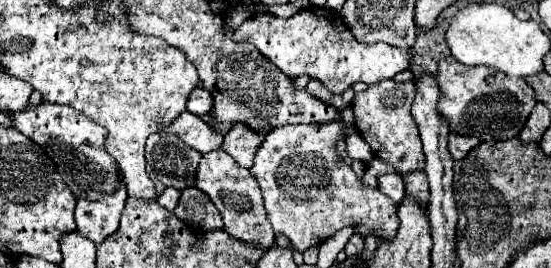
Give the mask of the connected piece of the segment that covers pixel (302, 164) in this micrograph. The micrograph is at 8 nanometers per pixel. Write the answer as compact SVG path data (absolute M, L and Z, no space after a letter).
M353 106L337 112L337 122L273 128L259 146L251 166L251 174L263 190L265 210L273 230L277 234L285 234L299 252L321 244L349 224L361 224L361 236L375 234L379 238L393 238L397 234L397 204L375 188L363 186L361 178L351 170L351 166L347 166L347 162L343 162L343 158L339 158L339 152L335 150L339 138L347 138L347 126L355 126Z

